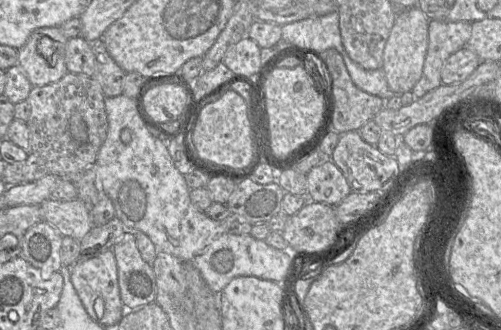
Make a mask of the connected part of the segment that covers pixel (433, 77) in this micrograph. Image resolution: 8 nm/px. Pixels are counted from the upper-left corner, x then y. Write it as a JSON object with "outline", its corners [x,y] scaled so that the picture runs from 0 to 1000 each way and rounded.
{"outline":[[[882,58],[856,61],[854,145],[844,218],[820,273],[826,306],[882,255],[880,215],[890,182],[928,142],[938,109],[938,67],[894,67]]]}

